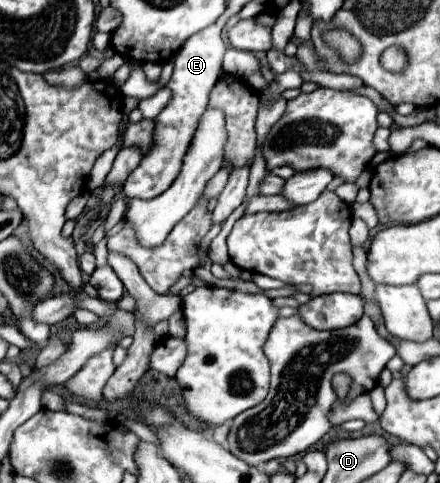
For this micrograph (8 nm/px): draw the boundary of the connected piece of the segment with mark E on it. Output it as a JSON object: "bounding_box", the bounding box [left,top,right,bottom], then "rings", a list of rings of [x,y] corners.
{"bounding_box":[124,16,226,198],"rings":[[[220,16],[212,26],[206,30],[190,36],[186,44],[180,48],[180,52],[174,58],[174,74],[168,82],[168,88],[172,90],[172,98],[168,106],[156,116],[154,124],[154,142],[150,150],[144,154],[140,164],[130,172],[130,176],[124,182],[124,196],[126,198],[156,198],[174,182],[174,178],[180,172],[182,166],[182,156],[188,150],[188,144],[192,140],[192,134],[196,130],[196,122],[200,114],[208,108],[208,96],[214,84],[218,82],[218,72],[222,68],[222,58],[224,58],[224,44],[220,40],[220,30],[224,28],[226,18]]]}

